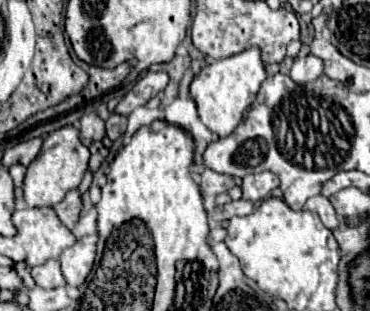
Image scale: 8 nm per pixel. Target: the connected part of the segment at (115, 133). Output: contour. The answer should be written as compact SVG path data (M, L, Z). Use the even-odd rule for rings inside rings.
M112 112L106 120L106 132L110 140L118 140L126 132L126 116L118 116L116 112Z

